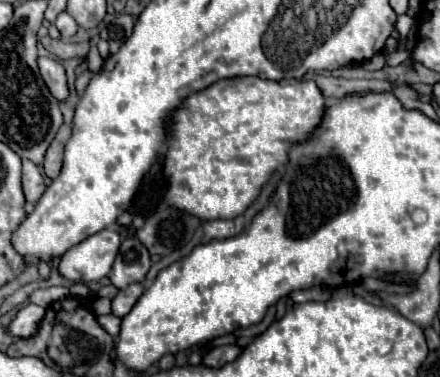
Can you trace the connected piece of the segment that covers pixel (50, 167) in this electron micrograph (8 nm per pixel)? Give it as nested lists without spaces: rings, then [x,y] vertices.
[[[62,124],[56,138],[52,140],[48,152],[46,152],[46,158],[44,158],[44,172],[48,178],[58,178],[60,174],[60,168],[62,168],[62,156],[64,156],[64,146],[70,138],[70,126]]]

